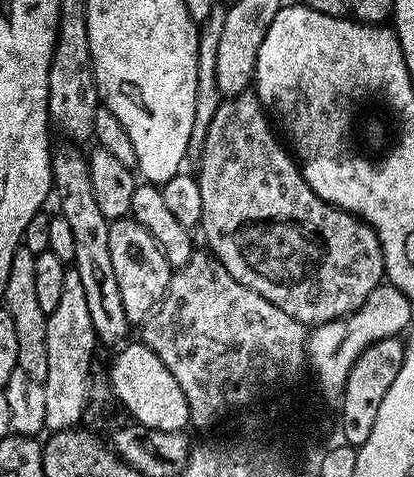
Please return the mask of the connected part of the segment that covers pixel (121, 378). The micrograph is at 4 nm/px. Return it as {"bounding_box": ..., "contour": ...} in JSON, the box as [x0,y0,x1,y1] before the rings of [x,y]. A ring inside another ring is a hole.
{"bounding_box":[109,340,191,432],"contour":[[[131,340],[122,348],[116,349],[114,354],[115,359],[109,362],[113,392],[117,392],[128,415],[145,428],[153,428],[161,432],[186,431],[191,413],[189,404],[185,400],[185,392],[181,392],[181,384],[173,380],[173,372],[169,372],[165,364],[161,364],[157,352],[153,352],[141,340],[135,342]]]}

